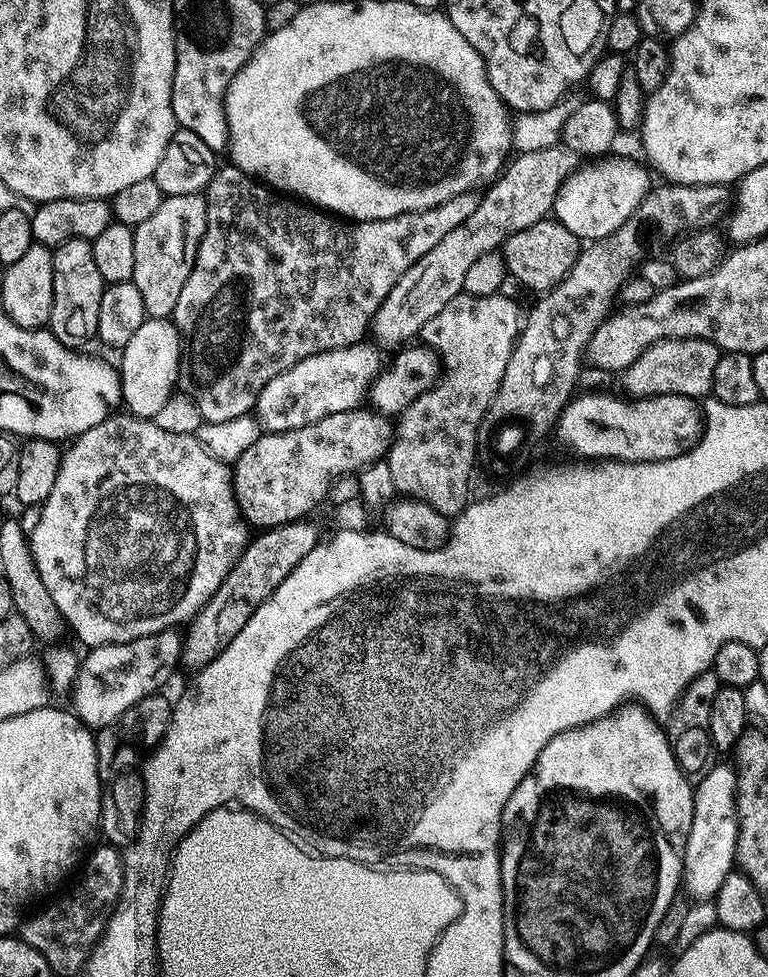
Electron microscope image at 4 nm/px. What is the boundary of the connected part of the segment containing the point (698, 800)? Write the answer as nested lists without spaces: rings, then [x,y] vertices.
[[[718,762],[702,778],[702,782],[695,785],[692,798],[692,825],[690,834],[686,838],[686,843],[682,848],[682,884],[692,898],[712,898],[715,897],[717,890],[726,882],[726,878],[734,871],[737,863],[736,843],[740,834],[740,814],[738,811],[738,772],[724,762]]]

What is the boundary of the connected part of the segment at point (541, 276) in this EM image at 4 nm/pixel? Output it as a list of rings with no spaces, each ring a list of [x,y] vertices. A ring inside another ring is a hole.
[[[545,218],[508,237],[502,245],[502,259],[507,275],[513,276],[525,289],[533,288],[536,294],[543,294],[566,278],[581,251],[582,241],[579,236],[570,234],[570,230],[566,230],[559,220]]]

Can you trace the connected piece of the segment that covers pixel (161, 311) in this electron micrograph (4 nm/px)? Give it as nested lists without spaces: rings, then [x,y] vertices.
[[[201,193],[165,196],[146,222],[134,228],[134,274],[131,281],[142,294],[145,317],[169,319],[186,278],[190,278],[196,261],[196,251],[206,234],[207,199]]]

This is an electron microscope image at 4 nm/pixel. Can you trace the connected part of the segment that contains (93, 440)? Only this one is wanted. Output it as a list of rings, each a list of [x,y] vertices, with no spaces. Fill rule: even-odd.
[[[109,414],[102,422],[98,422],[98,426],[86,430],[83,439],[76,438],[71,441],[72,449],[69,452],[67,449],[63,453],[60,473],[54,482],[54,490],[50,490],[50,498],[39,509],[40,521],[37,522],[36,529],[31,529],[30,532],[32,557],[38,566],[38,574],[42,574],[42,582],[46,582],[46,590],[50,590],[50,598],[54,598],[54,606],[58,606],[63,616],[70,616],[70,622],[74,622],[72,628],[80,630],[79,634],[82,634],[82,638],[86,638],[86,646],[89,649],[101,648],[104,644],[130,642],[178,626],[182,620],[191,621],[192,617],[204,607],[205,602],[215,594],[218,586],[222,586],[224,576],[230,574],[230,570],[236,565],[236,559],[240,557],[240,553],[244,551],[250,539],[249,529],[242,521],[240,508],[236,505],[236,495],[232,490],[232,476],[229,465],[225,461],[211,456],[199,442],[194,442],[192,436],[166,434],[166,430],[156,425],[155,419],[140,419],[131,414],[123,415]],[[122,552],[144,554],[146,560],[150,558],[148,560],[150,570],[156,570],[156,572],[150,572],[148,586],[142,588],[136,596],[124,596],[126,600],[118,602],[118,598],[122,600],[122,594],[120,596],[114,594],[114,584],[104,584],[102,588],[100,582],[102,582],[102,576],[104,576],[104,582],[108,582],[110,574],[114,574],[110,564],[114,564],[114,554],[122,554]]]

